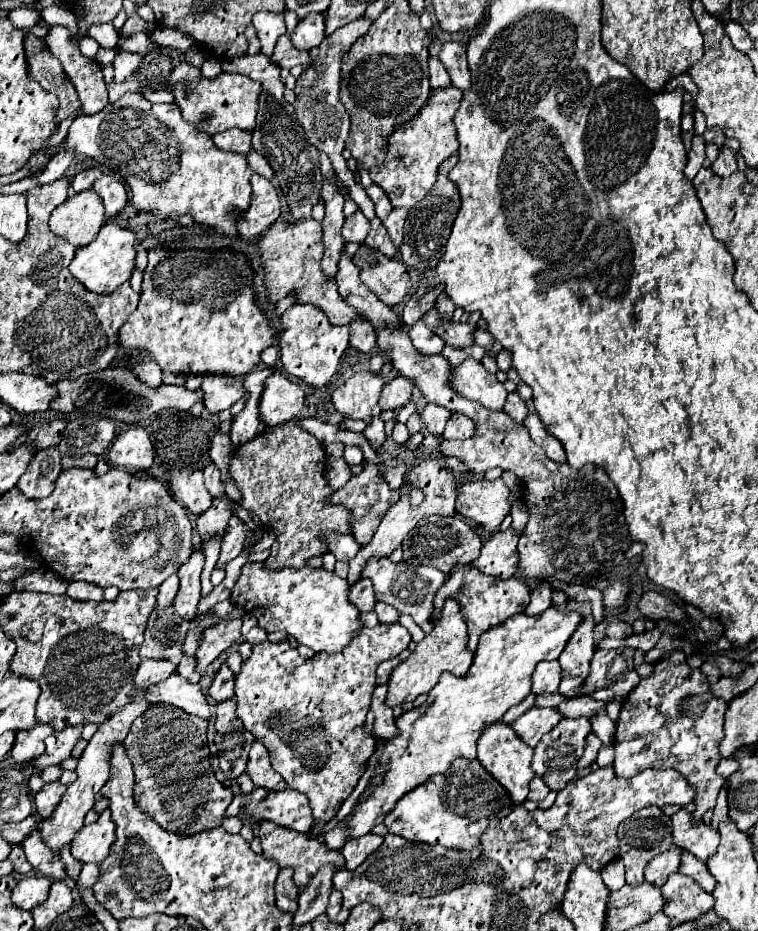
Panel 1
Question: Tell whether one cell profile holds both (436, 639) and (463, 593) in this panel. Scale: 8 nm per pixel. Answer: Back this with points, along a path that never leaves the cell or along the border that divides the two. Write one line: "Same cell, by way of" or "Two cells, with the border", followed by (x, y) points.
Two cells, with the border (430, 621), (438, 618), (441, 608), (448, 599), (457, 601), (458, 605), (460, 605), (462, 617), (468, 626), (467, 646), (469, 650), (474, 651)

